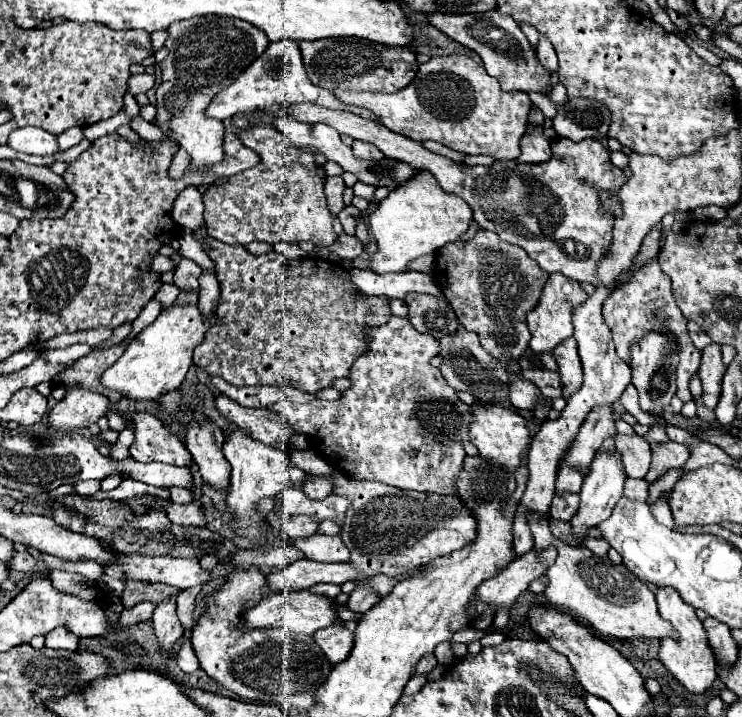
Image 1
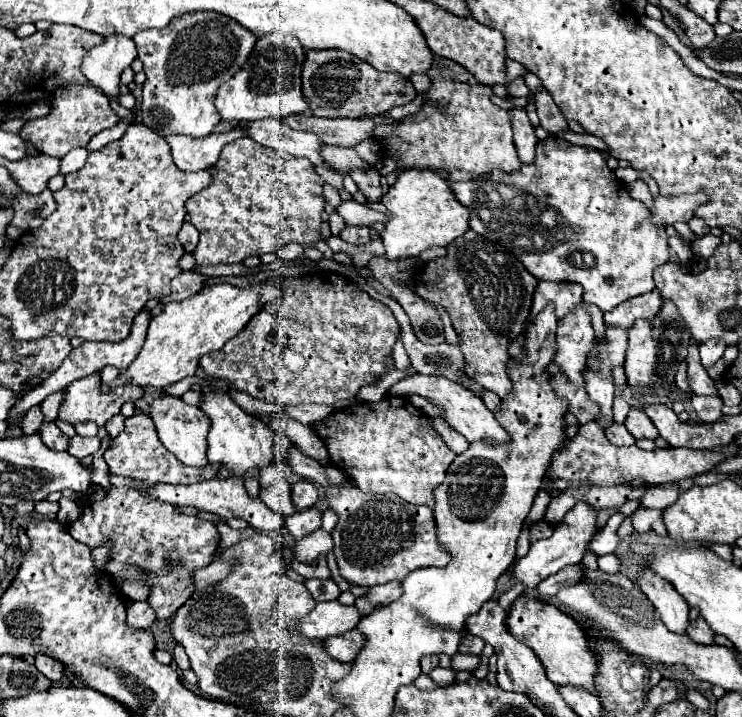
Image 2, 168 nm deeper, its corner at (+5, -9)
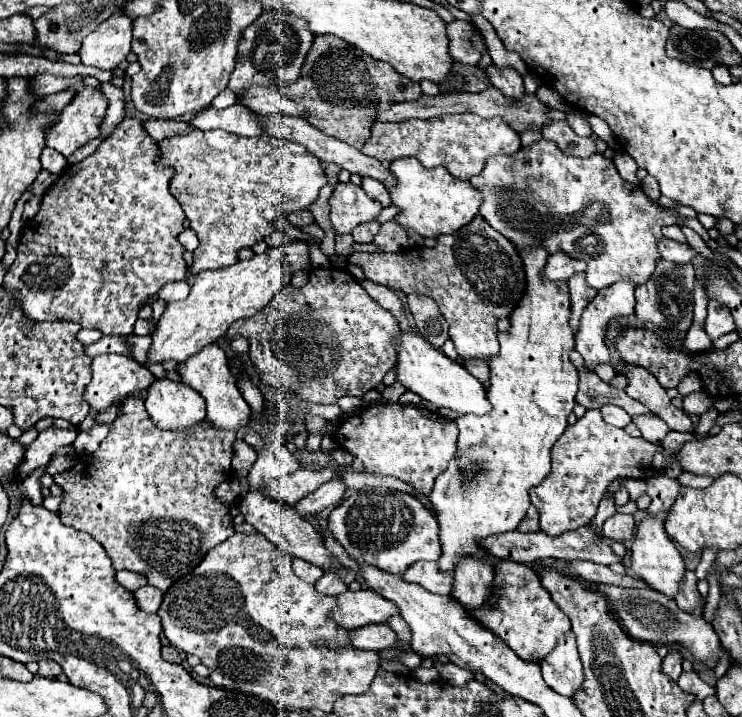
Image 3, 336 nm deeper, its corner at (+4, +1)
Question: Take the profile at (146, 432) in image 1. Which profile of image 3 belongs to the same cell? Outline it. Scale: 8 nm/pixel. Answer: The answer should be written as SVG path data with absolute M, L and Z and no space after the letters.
M128 396L122 400L122 414L110 424L110 432L100 442L98 450L80 456L76 466L54 476L54 484L64 492L58 516L62 524L96 538L110 554L116 570L144 574L148 584L166 592L178 578L192 572L210 548L234 534L230 504L214 496L216 486L232 478L230 460L234 454L234 438L236 432L218 432L218 428L210 428L206 420L190 432L160 430L150 420L144 400Z

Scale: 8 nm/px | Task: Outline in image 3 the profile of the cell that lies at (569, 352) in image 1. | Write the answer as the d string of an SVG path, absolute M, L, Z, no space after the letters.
M584 272L572 276L568 280L568 286L570 286L570 300L572 300L572 320L570 320L570 324L572 324L574 330L578 330L580 316L582 316L586 304L590 304L594 300L596 292L594 292L594 288L590 288L586 284L586 274Z

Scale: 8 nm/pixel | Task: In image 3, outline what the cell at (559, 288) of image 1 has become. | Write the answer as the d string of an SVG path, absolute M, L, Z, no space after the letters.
M554 252L548 256L544 276L550 280L568 280L570 276L584 272L584 270L586 270L584 260L574 260L572 256L566 256L564 252Z

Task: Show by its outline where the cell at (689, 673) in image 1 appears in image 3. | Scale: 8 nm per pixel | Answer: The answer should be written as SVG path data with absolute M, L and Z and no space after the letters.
M660 512L660 514L648 514L638 524L636 536L630 548L630 560L632 560L632 570L636 572L636 576L640 576L654 590L666 594L668 598L674 598L678 594L678 584L686 572L686 566L676 544L664 532L664 520L666 520L666 512Z

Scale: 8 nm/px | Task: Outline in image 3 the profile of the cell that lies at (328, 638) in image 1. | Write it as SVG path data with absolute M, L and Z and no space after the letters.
M368 624L366 628L352 630L350 642L358 650L380 652L380 650L386 650L386 648L394 648L398 644L398 636L388 624Z

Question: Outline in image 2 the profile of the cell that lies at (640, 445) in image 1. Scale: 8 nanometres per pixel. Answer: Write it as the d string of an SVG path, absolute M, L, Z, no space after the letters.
M611 424L609 426L609 432L605 432L609 442L615 444L615 446L633 446L635 444L635 438L627 432L627 428L623 424Z

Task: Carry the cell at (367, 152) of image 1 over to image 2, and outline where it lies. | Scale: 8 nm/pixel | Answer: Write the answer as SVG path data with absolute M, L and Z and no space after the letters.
M377 168L351 170L349 176L355 180L359 190L367 196L367 200L381 200L381 184L379 184L381 174L377 172Z

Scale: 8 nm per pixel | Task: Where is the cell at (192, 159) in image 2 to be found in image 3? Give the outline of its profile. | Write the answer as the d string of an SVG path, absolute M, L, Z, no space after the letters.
M146 120L146 132L156 140L170 138L174 134L188 134L192 128L186 126L186 122L174 122L174 120Z

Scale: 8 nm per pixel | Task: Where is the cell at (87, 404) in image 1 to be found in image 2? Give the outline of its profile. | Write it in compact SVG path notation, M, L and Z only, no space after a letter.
M99 374L71 382L65 388L65 398L59 408L59 420L69 422L71 426L83 422L95 422L97 426L103 426L111 416L119 414L121 406L127 400L137 400L143 396L143 390L137 386L119 386L107 394L103 394L99 386Z

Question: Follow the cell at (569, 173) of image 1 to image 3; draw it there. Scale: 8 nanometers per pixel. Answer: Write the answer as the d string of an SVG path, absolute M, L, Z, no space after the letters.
M540 140L528 148L520 148L514 156L492 156L486 160L486 168L470 180L484 196L480 214L492 228L504 234L516 248L544 246L550 254L562 250L588 264L588 284L596 290L606 288L622 278L630 278L636 284L644 284L656 268L660 252L656 244L662 238L662 228L670 224L682 224L684 218L668 214L656 202L652 202L640 186L634 186L620 178L614 162L602 154L588 158L576 158L562 154L554 142Z

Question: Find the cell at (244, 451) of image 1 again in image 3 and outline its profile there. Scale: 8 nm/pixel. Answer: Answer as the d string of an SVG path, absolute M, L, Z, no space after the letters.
M208 344L206 348L202 348L202 352L196 352L194 356L190 356L190 360L184 360L182 364L178 364L178 376L182 378L184 384L198 390L200 396L206 400L206 408L208 408L206 418L212 422L212 426L234 430L234 432L246 430L252 412L246 400L240 396L236 378L228 366L228 356L218 344Z

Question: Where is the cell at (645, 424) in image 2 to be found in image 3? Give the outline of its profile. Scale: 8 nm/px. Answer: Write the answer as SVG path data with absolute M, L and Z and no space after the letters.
M634 416L632 422L638 426L638 430L642 432L644 440L652 440L654 444L662 442L664 436L670 432L668 424L664 420L660 420L658 416Z

